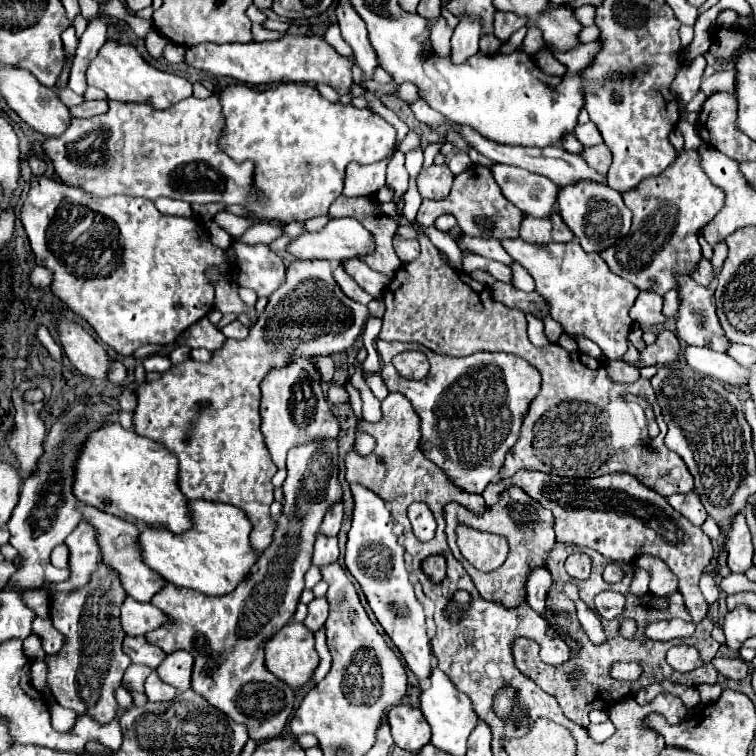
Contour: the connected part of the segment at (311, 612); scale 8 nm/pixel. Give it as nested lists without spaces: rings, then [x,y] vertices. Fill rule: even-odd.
[[[314,598],[308,604],[308,616],[304,620],[304,626],[312,628],[312,632],[316,632],[316,630],[320,630],[324,626],[326,618],[328,618],[328,602],[326,602],[326,598]]]

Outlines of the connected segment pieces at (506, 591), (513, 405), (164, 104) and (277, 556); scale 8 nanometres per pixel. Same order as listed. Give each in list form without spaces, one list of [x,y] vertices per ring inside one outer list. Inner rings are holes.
[[[510,486],[498,500],[498,504],[494,506],[488,506],[484,512],[476,514],[472,512],[470,508],[458,504],[458,502],[450,502],[444,506],[444,518],[446,518],[446,536],[448,536],[448,546],[454,554],[454,558],[458,562],[462,562],[462,566],[466,568],[466,572],[472,576],[478,592],[482,598],[486,600],[496,600],[496,602],[502,602],[504,606],[518,606],[524,598],[526,598],[526,588],[524,588],[524,582],[526,582],[526,574],[528,570],[532,570],[534,566],[542,566],[546,562],[546,556],[548,552],[552,550],[554,546],[554,530],[552,530],[552,524],[554,524],[554,518],[550,514],[550,510],[542,508],[542,504],[538,504],[534,498],[526,496],[526,492],[522,492],[522,488],[518,486]],[[456,520],[464,522],[464,524],[470,524],[472,528],[478,528],[478,530],[484,530],[484,532],[494,532],[494,534],[502,534],[506,536],[508,544],[510,544],[510,552],[508,552],[508,558],[506,562],[494,570],[494,572],[480,572],[476,570],[458,550],[456,546]]]
[[[376,340],[376,350],[380,352],[382,358],[382,378],[388,386],[390,392],[400,392],[404,394],[414,410],[418,412],[422,420],[422,452],[426,454],[428,460],[432,460],[436,466],[440,466],[450,480],[460,486],[466,492],[478,492],[486,488],[488,482],[498,478],[498,472],[504,464],[506,452],[516,444],[520,436],[520,426],[522,420],[528,412],[528,406],[532,398],[540,392],[540,374],[536,368],[532,368],[526,360],[506,354],[506,352],[474,352],[470,356],[442,356],[436,352],[430,352],[422,344],[414,342],[388,342],[388,340]],[[404,350],[420,350],[428,356],[430,362],[430,372],[424,380],[404,380],[398,376],[396,370],[392,370],[392,356]]]
[[[108,38],[106,44],[98,50],[98,56],[90,60],[86,68],[88,86],[96,86],[106,92],[110,100],[124,100],[124,102],[148,102],[154,108],[170,108],[172,104],[180,102],[182,98],[192,96],[192,84],[182,76],[172,76],[150,66],[142,54],[136,50],[134,44],[124,44],[116,38]]]
[[[336,440],[292,448],[288,452],[288,476],[282,490],[284,500],[282,512],[276,518],[274,540],[260,554],[242,584],[226,596],[202,596],[202,592],[166,582],[150,604],[170,616],[170,624],[146,634],[150,644],[167,654],[181,649],[190,652],[194,656],[192,690],[234,722],[248,726],[250,738],[256,742],[280,736],[294,710],[294,690],[288,686],[286,694],[286,684],[266,670],[262,646],[296,612],[318,526],[324,514],[342,500]]]

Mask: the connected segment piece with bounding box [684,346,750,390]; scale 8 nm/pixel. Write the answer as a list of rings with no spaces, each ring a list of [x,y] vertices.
[[[686,346],[684,348],[684,358],[688,366],[704,376],[712,376],[720,382],[726,382],[730,386],[748,390],[748,380],[750,380],[750,370],[740,366],[734,358],[730,358],[724,352],[714,352],[706,346]]]

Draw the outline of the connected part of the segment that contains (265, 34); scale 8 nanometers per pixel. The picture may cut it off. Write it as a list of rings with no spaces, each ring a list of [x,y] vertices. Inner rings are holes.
[[[254,24],[254,36],[256,36],[256,42],[264,42],[264,40],[280,40],[284,38],[288,32],[278,32],[278,30],[268,30],[268,28],[262,28],[260,24]]]

